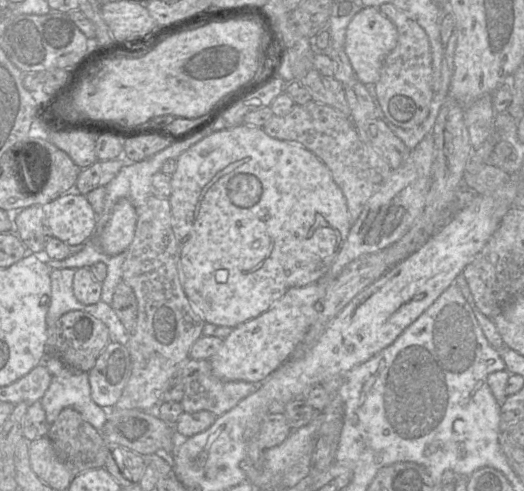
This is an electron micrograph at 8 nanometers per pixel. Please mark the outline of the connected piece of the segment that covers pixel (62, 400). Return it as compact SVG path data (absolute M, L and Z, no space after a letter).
M73 371L69 376L52 376L51 383L41 399L49 425L67 407L78 411L94 428L101 431L108 412L91 398L89 375L84 371Z

